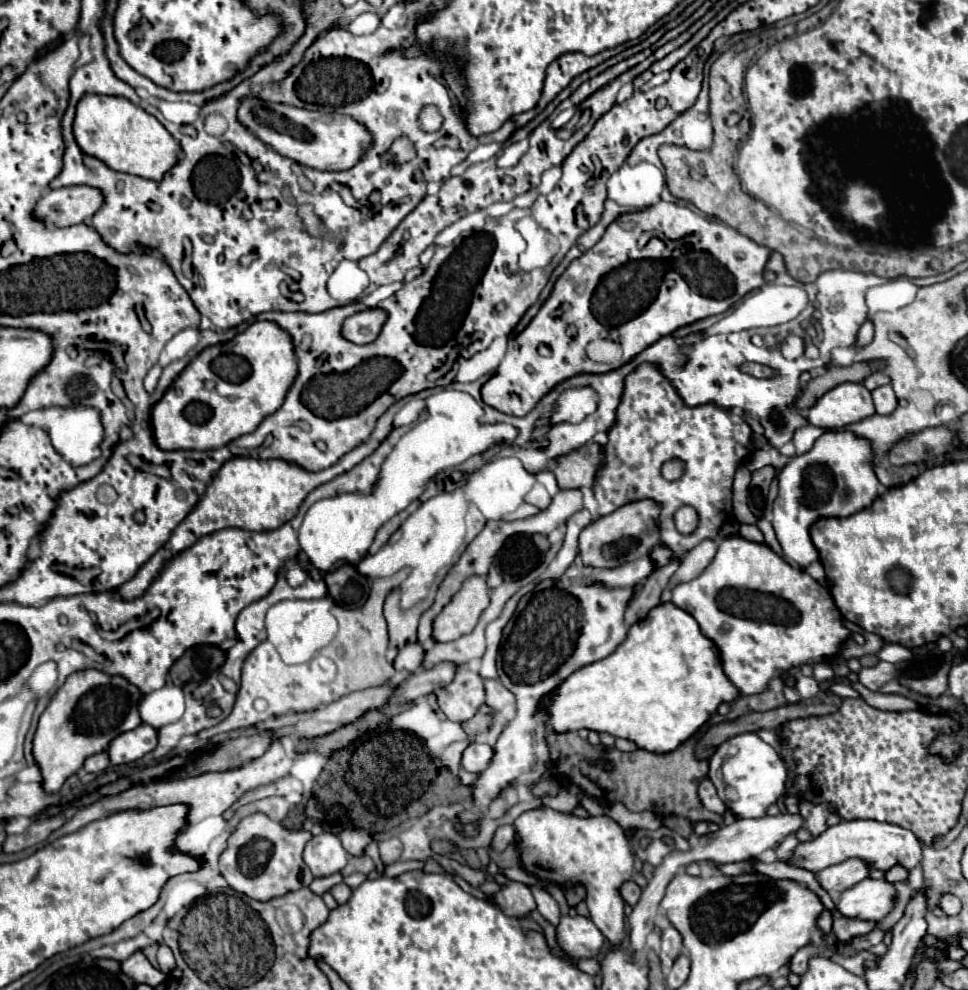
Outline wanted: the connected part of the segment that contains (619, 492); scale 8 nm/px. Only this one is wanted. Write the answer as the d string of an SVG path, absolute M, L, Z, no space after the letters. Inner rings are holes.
M642 363L632 375L626 379L622 403L616 411L616 423L608 431L608 443L604 445L604 469L596 477L594 485L594 497L600 505L598 513L608 515L616 507L626 505L630 501L638 499L654 499L662 505L660 513L660 539L666 543L674 555L684 555L688 549L696 547L704 539L716 539L718 529L726 521L728 511L732 511L732 479L736 469L747 461L750 456L752 445L752 429L744 421L744 417L734 415L732 411L724 411L716 405L700 405L700 407L686 407L674 387L668 383L668 379L650 363ZM678 459L684 463L684 473L676 481L666 481L660 473L662 465L666 461ZM682 505L692 505L698 515L700 523L692 535L682 535L674 525L674 511Z

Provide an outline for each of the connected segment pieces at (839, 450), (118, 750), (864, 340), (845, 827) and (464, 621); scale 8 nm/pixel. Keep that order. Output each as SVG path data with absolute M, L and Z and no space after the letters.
M850 431L824 433L814 447L790 463L778 475L780 489L774 501L772 525L786 559L800 567L808 567L818 559L818 551L810 539L810 525L820 517L848 517L868 507L878 497L878 479L872 471L872 449L866 439Z
M142 723L140 727L132 729L128 733L122 733L120 737L116 737L110 743L110 747L108 747L110 763L112 765L122 765L122 763L136 761L136 759L144 757L146 753L150 753L156 747L156 743L158 743L156 729Z
M868 319L862 327L860 327L860 331L858 331L858 341L856 341L856 349L858 347L864 347L864 345L868 345L870 341L872 341L872 337L874 337L874 325L872 325L872 321Z
M860 819L840 821L838 825L832 825L830 829L826 829L820 837L808 843L798 843L794 859L790 863L802 869L808 869L812 873L818 873L826 869L828 865L836 865L846 859L862 859L870 869L878 869L878 871L888 871L894 865L902 865L910 871L922 861L922 845L912 831L900 825L868 821L868 819L866 821L860 821Z
M468 577L462 589L452 597L452 601L442 609L442 613L434 619L434 639L436 641L454 641L470 633L482 611L490 603L490 587L488 577Z

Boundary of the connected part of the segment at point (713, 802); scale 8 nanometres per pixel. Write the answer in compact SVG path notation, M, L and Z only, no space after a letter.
M704 779L698 787L698 795L700 795L700 801L702 805L708 809L708 811L714 811L714 813L726 813L726 805L724 801L720 801L718 793L716 793L716 787L712 785L710 779Z

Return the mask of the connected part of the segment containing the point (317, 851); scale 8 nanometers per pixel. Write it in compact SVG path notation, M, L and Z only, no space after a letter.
M320 833L308 841L304 849L304 861L314 877L328 877L344 869L348 853L334 833Z

